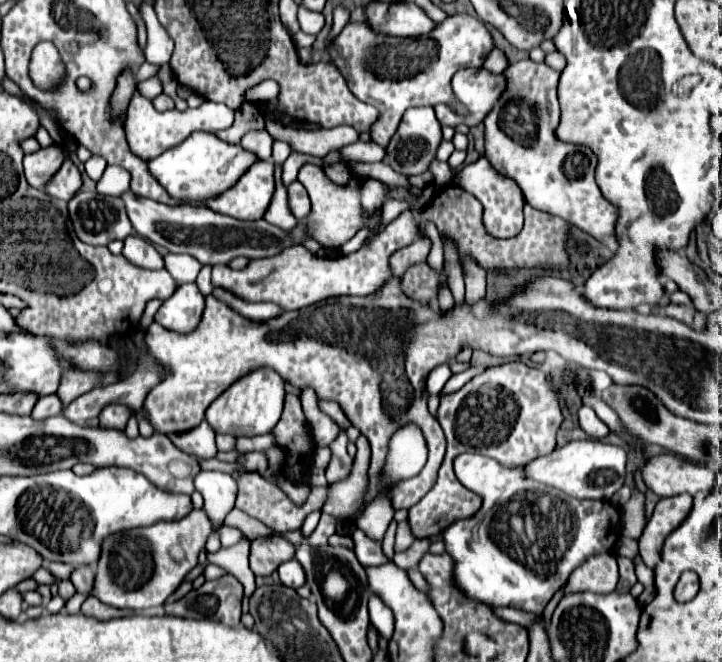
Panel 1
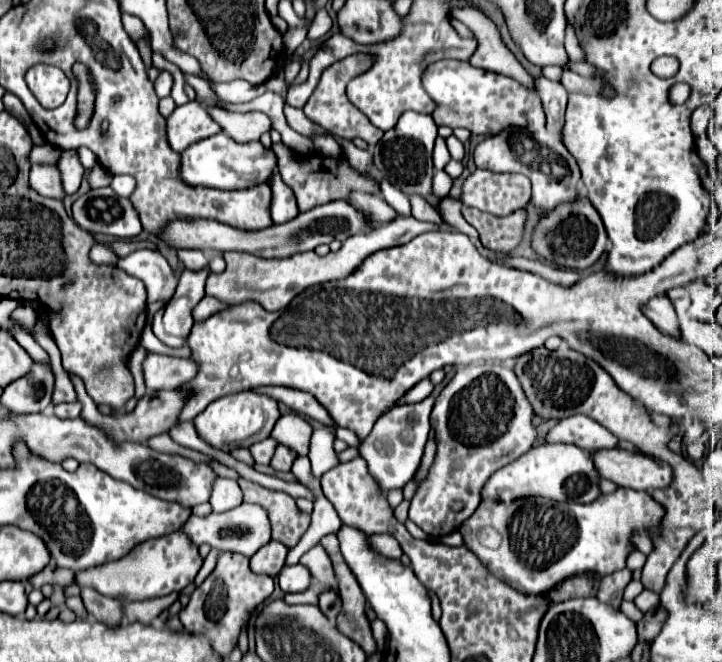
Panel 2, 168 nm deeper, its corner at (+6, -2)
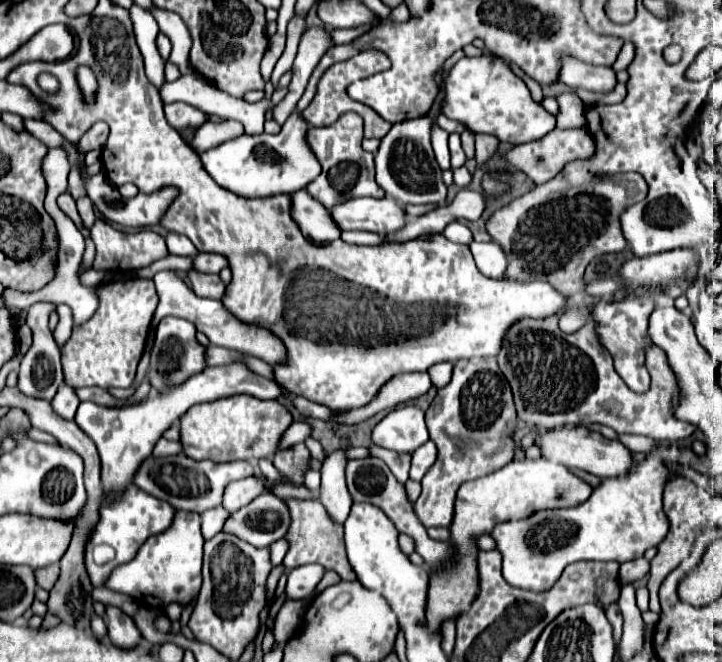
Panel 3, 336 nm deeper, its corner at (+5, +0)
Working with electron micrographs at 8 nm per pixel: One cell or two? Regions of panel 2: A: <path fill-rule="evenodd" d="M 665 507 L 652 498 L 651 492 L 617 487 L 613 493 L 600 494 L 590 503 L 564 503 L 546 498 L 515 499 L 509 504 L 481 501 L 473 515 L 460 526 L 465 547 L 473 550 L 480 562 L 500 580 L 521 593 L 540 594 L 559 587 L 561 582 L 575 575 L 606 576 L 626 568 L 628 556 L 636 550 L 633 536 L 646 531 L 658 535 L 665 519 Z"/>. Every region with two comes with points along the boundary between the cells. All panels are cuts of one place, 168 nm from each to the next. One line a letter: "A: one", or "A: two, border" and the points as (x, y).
A: one

